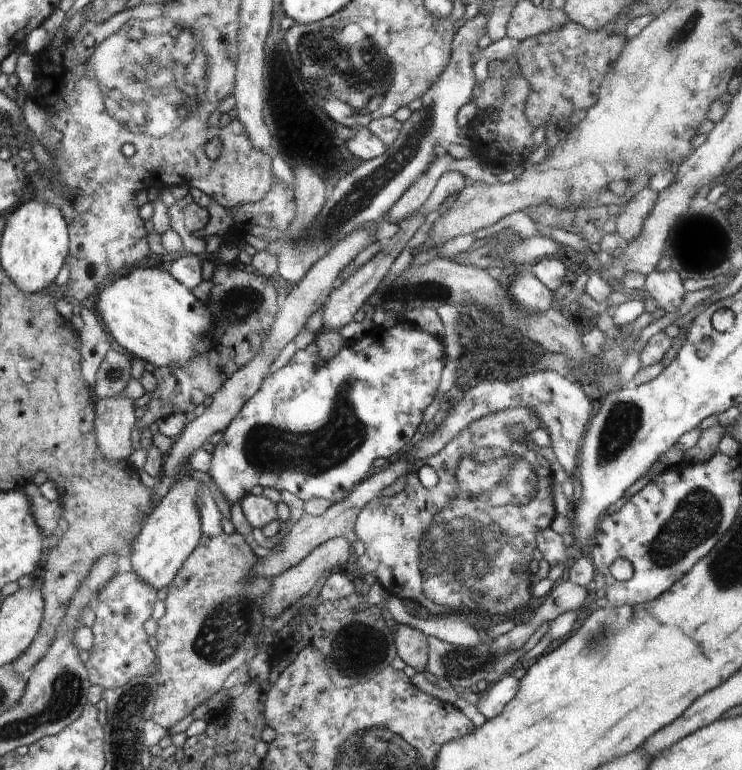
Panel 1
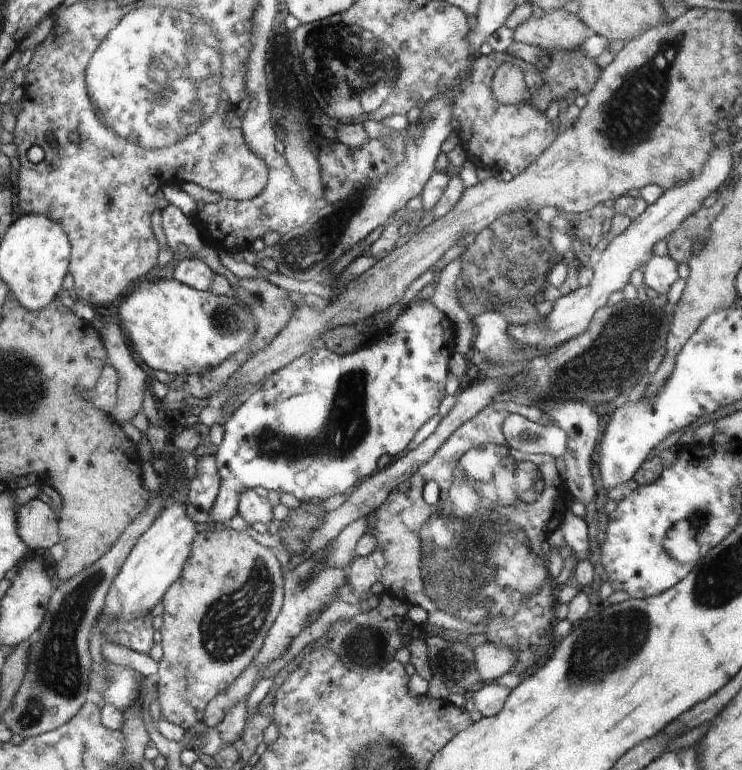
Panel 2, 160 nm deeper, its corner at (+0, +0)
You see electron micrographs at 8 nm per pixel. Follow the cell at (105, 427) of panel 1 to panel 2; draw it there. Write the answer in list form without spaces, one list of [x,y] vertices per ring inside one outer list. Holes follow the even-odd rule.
[[[120,320],[104,324],[100,337],[104,340],[108,352],[108,364],[117,370],[118,375],[117,403],[109,414],[122,426],[142,411],[144,392],[148,388],[148,376],[134,361]]]

